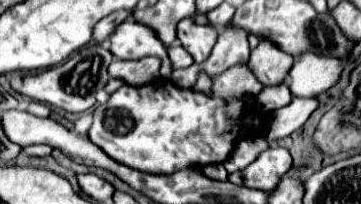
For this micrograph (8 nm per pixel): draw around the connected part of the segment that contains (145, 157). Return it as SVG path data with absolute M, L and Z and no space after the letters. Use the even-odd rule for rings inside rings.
M237 63L225 69L221 75L215 75L211 81L213 81L211 95L193 91L193 89L179 89L169 79L159 79L155 83L147 83L139 87L121 85L109 97L107 103L99 105L93 111L93 125L89 129L89 137L115 161L121 161L123 165L129 165L145 173L175 173L185 167L195 167L195 165L203 167L209 163L223 163L229 157L229 153L235 149L235 143L241 139L241 135L263 131L265 117L257 111L247 109L243 101L243 97L247 95L255 97L263 89L263 85L255 77L255 73L249 69L249 63Z

